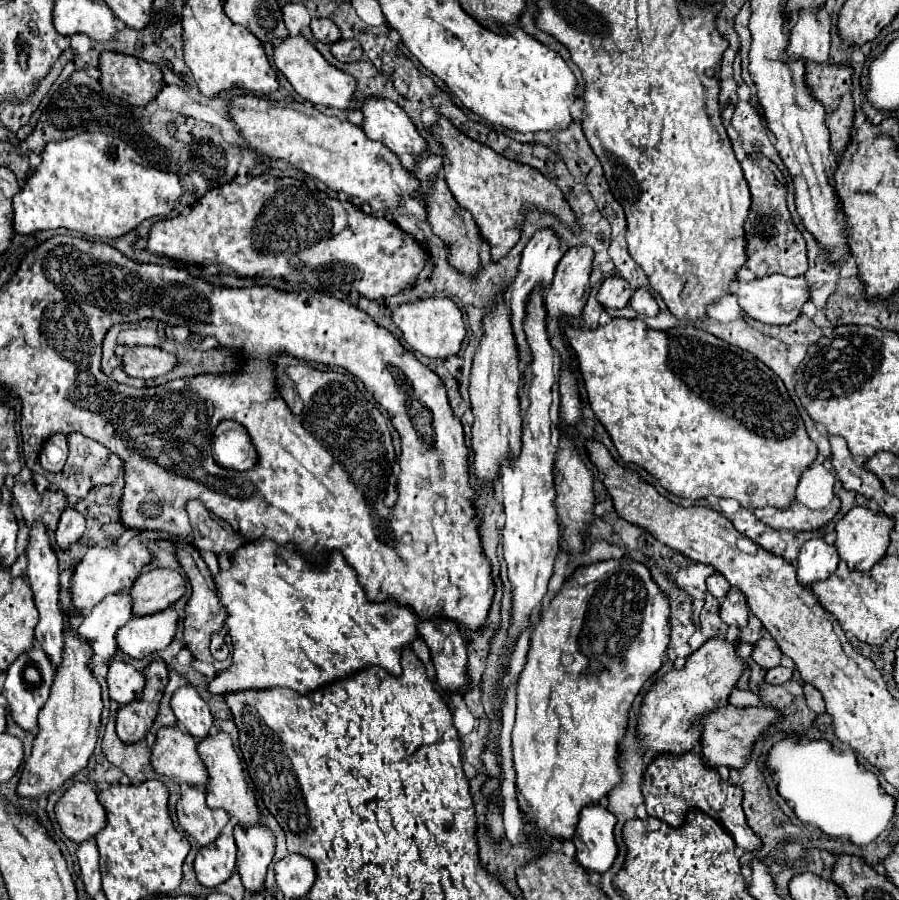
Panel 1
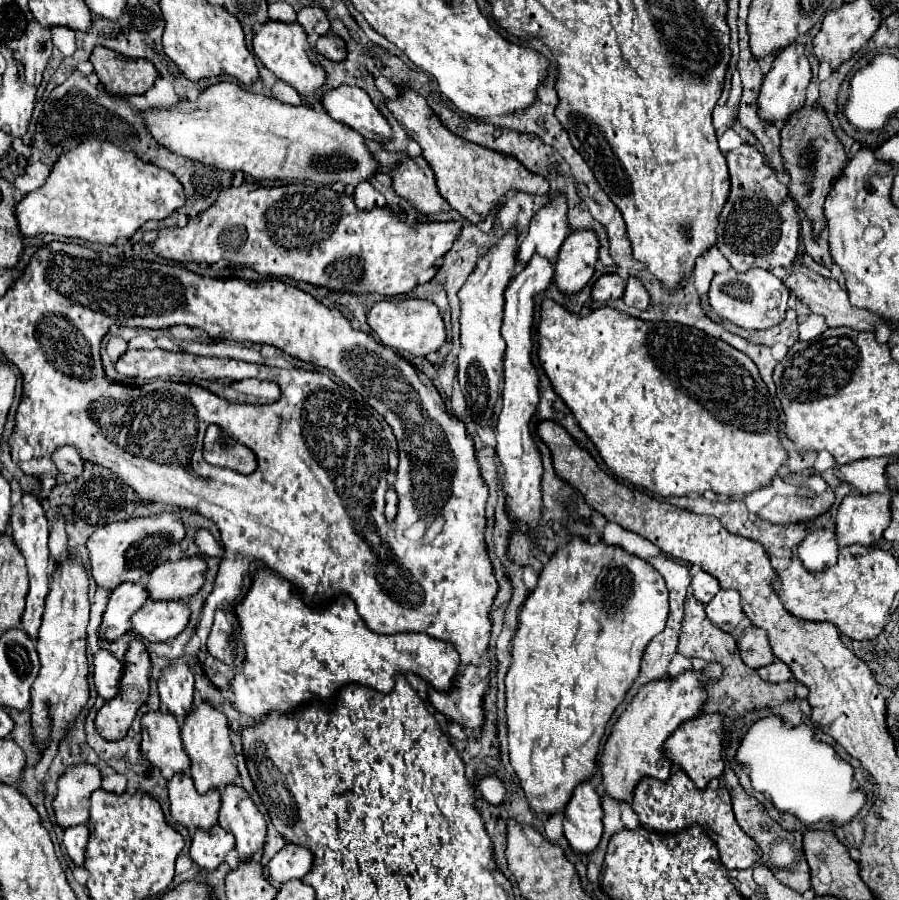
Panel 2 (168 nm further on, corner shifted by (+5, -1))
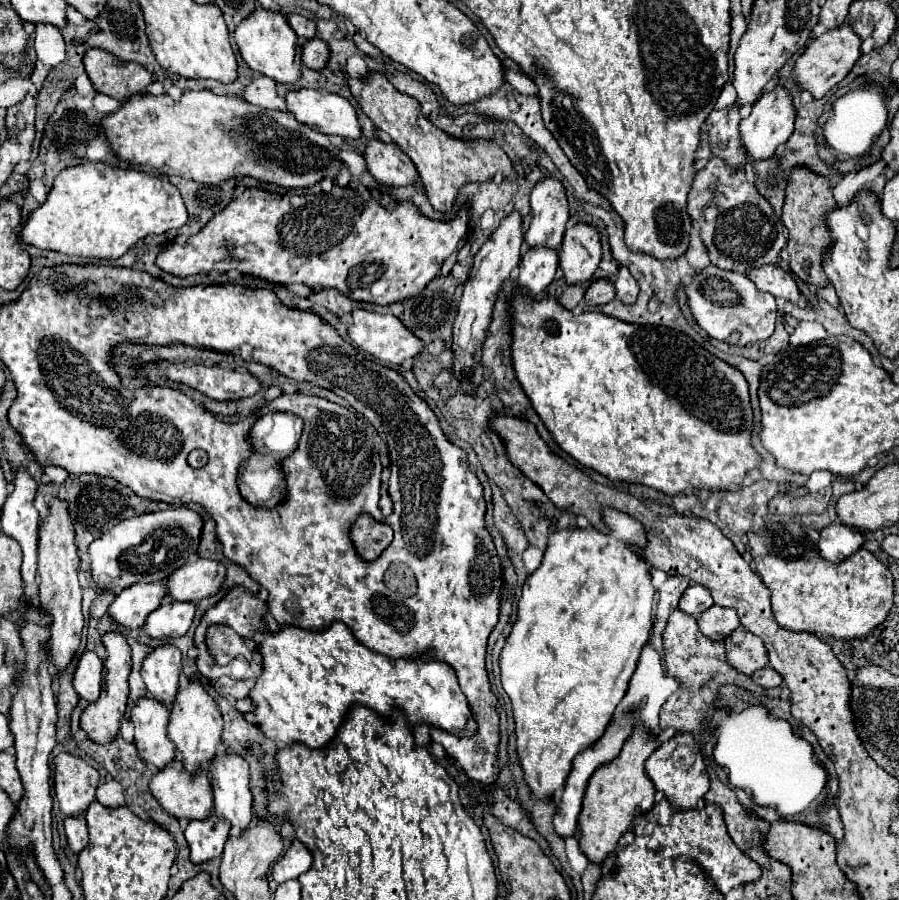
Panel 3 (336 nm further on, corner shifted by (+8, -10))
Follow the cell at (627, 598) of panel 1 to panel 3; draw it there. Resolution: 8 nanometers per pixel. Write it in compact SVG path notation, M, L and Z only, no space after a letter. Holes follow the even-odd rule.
M613 508L603 512L603 520L607 520L609 534L603 534L597 528L565 528L549 536L541 566L531 572L523 584L517 622L499 658L501 684L513 702L517 754L525 770L527 786L533 790L535 798L549 798L565 784L563 798L553 816L555 830L561 838L575 836L577 832L577 818L591 774L619 756L625 740L635 728L633 718L637 716L637 710L629 710L619 720L611 720L611 716L627 692L641 648L649 640L653 628L651 612L655 590L651 584L651 570L637 552L647 544L645 528L633 516L625 516Z

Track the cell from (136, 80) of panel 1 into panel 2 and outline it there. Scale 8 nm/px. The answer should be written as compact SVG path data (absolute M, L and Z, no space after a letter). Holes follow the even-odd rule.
M96 47L90 57L94 73L104 89L118 95L144 95L156 81L158 71L146 59L128 59L106 47Z

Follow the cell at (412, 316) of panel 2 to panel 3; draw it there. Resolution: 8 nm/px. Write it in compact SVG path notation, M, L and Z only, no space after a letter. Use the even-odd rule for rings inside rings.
M355 308L351 312L351 316L353 316L353 324L347 328L351 342L385 364L401 364L403 360L413 358L415 354L419 354L423 350L423 342L419 338L415 338L403 326L403 322L399 322L399 318L395 318L391 314L377 314L377 312L369 312L363 308Z

